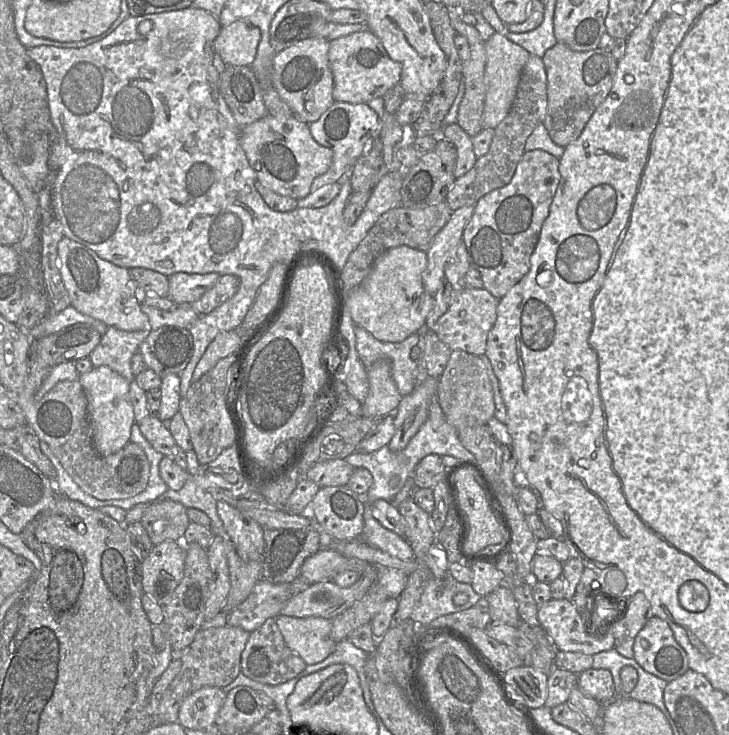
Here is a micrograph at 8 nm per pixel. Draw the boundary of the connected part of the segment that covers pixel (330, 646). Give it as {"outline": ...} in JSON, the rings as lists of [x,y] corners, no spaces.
{"outline":[[[278,615],[275,619],[286,645],[297,653],[306,665],[322,662],[334,651],[336,643],[330,638],[331,620],[321,617],[297,618],[285,615]]]}

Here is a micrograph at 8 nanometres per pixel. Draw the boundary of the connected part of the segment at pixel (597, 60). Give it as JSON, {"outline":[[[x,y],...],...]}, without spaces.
{"outline":[[[557,42],[542,57],[547,75],[548,105],[543,124],[551,139],[566,147],[582,133],[595,110],[604,102],[614,82],[617,62],[611,52],[601,48],[574,51]]]}

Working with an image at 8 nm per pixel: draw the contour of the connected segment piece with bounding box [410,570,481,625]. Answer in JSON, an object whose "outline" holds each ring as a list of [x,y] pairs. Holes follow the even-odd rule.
{"outline":[[[447,570],[447,577],[439,579],[430,578],[428,580],[420,601],[411,614],[410,619],[415,624],[429,625],[434,619],[440,616],[469,609],[475,605],[480,598],[481,596],[474,591],[471,584],[461,583],[454,580],[450,577]],[[456,593],[465,593],[467,595],[467,602],[463,605],[455,605],[453,602],[453,597]]]}

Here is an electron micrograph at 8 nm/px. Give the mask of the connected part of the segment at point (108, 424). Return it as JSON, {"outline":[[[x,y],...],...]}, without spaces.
{"outline":[[[106,365],[94,367],[90,372],[80,374],[78,380],[83,387],[87,399],[87,412],[93,445],[96,451],[101,456],[116,453],[130,442],[131,428],[135,423],[134,409],[129,398],[130,382]]]}

